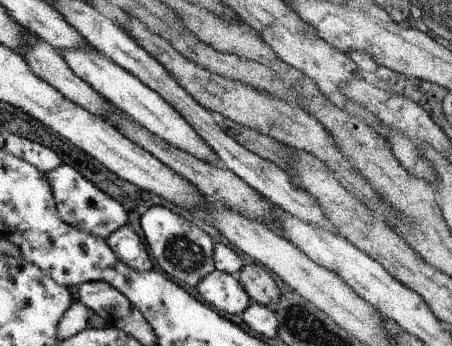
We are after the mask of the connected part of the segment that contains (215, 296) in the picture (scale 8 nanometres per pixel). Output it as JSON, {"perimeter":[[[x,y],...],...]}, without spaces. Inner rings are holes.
{"perimeter":[[[224,271],[211,272],[195,287],[198,294],[207,300],[212,308],[226,314],[242,314],[252,303],[250,295],[240,284],[238,276]]]}

